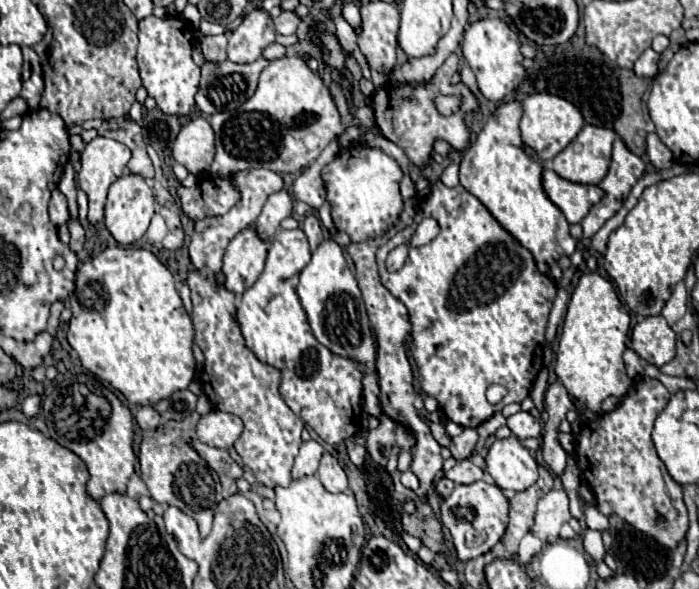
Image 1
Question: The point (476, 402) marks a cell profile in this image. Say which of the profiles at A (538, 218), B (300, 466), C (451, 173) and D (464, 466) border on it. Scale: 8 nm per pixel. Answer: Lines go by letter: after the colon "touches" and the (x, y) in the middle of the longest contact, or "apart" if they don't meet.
A: touches (500, 223)
B: apart
C: touches (448, 185)
D: apart

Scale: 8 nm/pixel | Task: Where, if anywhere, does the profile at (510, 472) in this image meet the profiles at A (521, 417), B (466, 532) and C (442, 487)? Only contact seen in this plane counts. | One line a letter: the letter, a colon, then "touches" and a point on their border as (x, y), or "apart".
A: touches (517, 437)
B: touches (497, 485)
C: apart

